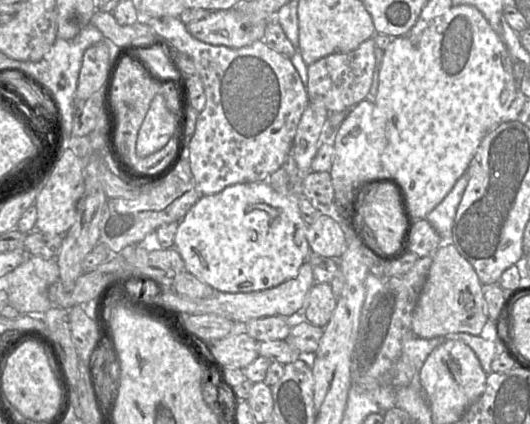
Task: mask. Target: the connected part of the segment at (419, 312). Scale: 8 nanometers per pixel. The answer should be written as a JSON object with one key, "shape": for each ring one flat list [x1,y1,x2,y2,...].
{"shape":[[441,244,433,253,433,261,426,282,412,315,411,332,415,336,424,339,455,333,467,333,473,336,480,336,484,326,489,320,483,286,472,265,460,255,456,247,452,244]]}

